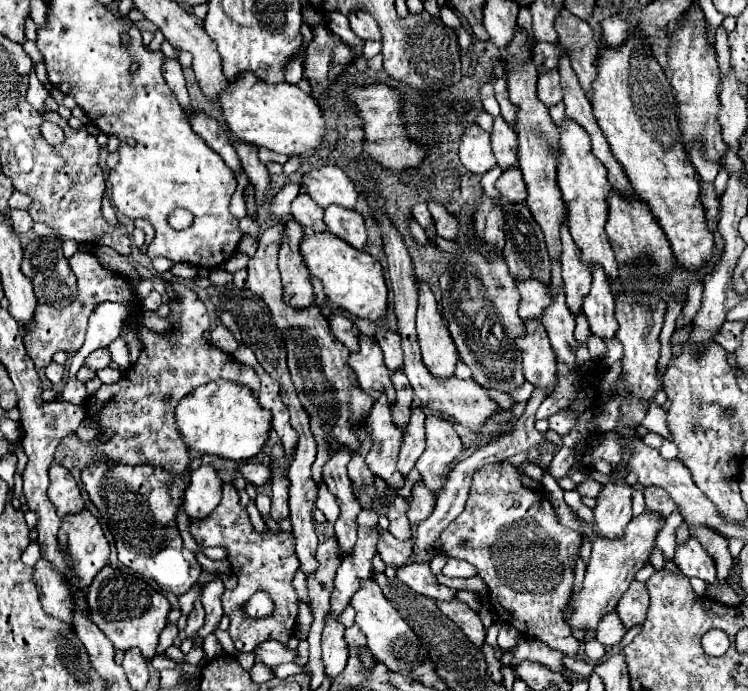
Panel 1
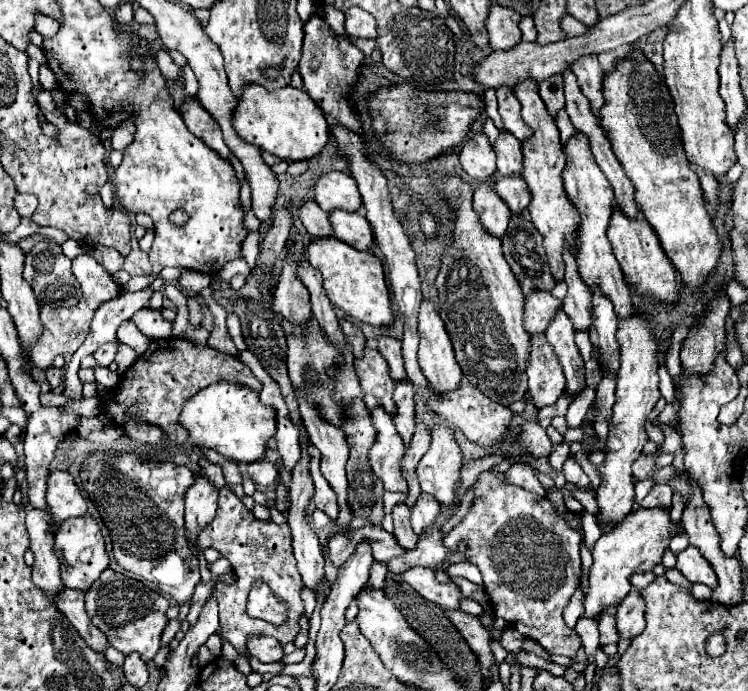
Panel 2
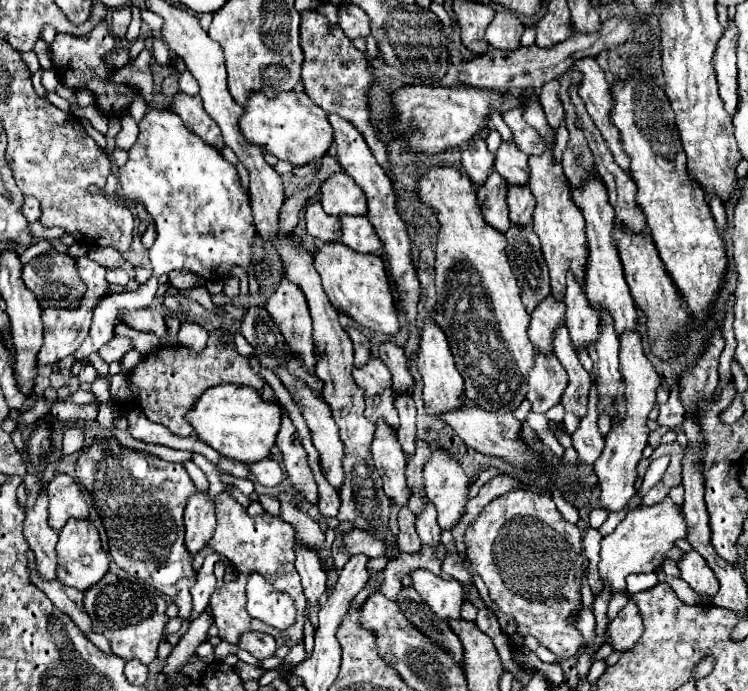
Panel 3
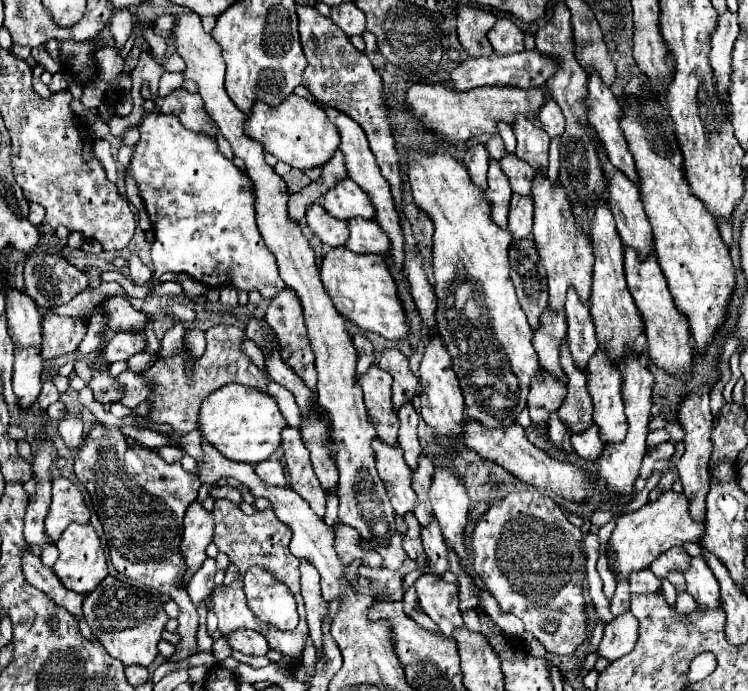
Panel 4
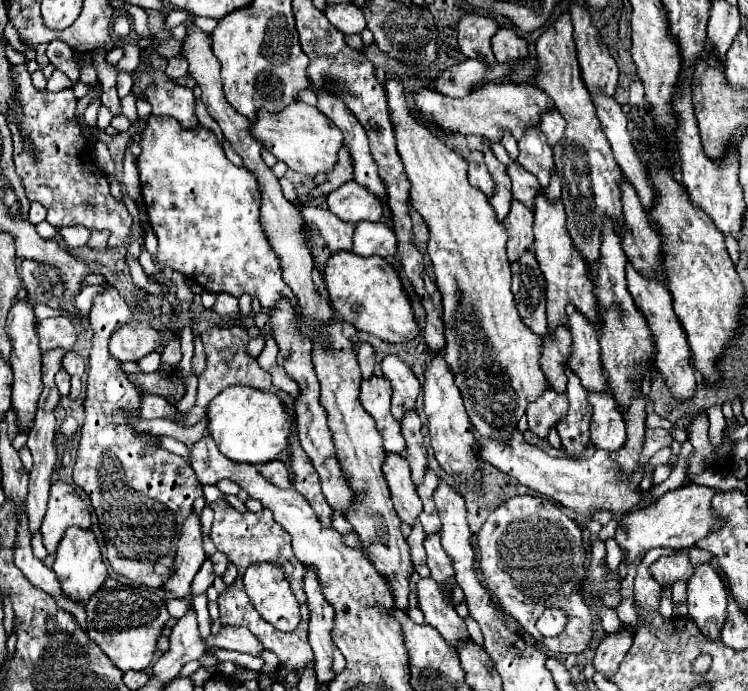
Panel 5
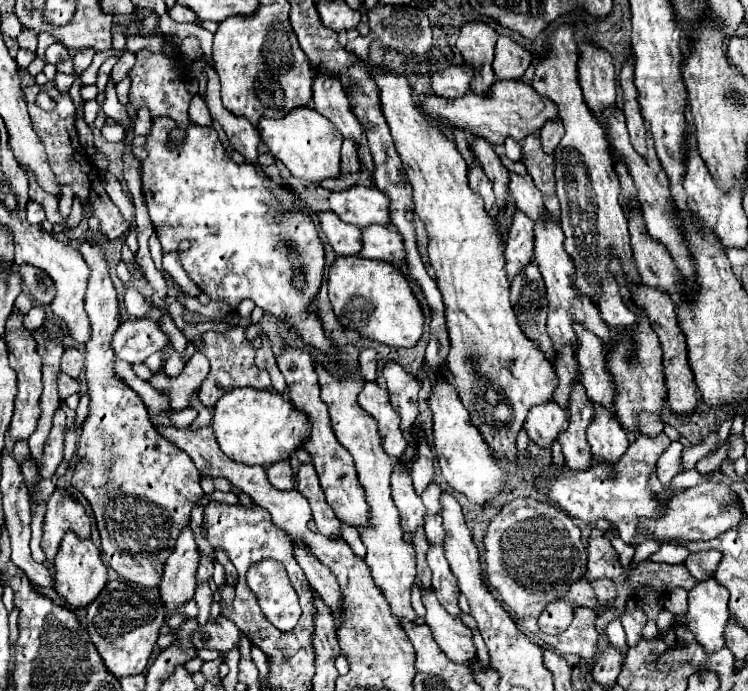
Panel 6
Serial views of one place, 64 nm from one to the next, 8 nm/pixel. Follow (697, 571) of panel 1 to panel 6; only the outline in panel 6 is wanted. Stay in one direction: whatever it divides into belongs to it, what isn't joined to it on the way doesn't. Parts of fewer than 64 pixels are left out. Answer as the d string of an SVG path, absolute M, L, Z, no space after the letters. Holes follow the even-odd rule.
M714 576L698 580L688 592L686 624L706 652L724 648L724 626L730 616L728 598L728 590Z

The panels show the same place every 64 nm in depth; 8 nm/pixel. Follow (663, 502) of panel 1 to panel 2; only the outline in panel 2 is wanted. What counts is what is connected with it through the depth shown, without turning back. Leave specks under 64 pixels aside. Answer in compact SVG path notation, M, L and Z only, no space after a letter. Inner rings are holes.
M658 484L652 486L652 490L648 492L648 496L640 502L644 508L672 508L672 490L670 486Z

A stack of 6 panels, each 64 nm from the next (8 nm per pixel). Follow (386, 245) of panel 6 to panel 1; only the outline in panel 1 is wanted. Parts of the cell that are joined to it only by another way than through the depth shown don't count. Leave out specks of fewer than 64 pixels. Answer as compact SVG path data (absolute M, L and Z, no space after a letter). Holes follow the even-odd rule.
M332 204L324 210L324 224L328 226L328 230L334 236L342 238L350 246L354 246L358 250L364 248L364 244L366 244L366 226L364 226L362 214Z

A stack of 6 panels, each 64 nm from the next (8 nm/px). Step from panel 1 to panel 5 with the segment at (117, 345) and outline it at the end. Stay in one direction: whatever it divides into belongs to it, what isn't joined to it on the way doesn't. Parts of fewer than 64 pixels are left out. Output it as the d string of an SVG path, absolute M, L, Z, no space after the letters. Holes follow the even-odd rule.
M150 352L148 356L140 358L136 364L140 366L142 372L156 372L158 366L160 366L160 354L158 352Z

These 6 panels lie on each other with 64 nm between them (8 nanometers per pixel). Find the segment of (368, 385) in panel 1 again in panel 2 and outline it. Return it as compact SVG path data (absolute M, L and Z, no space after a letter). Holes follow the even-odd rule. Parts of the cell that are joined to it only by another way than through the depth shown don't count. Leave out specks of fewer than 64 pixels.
M364 348L362 358L354 358L356 374L360 378L360 386L364 390L364 402L368 410L376 406L384 406L388 414L396 412L392 392L394 392L394 380L388 376L388 364L374 348Z

